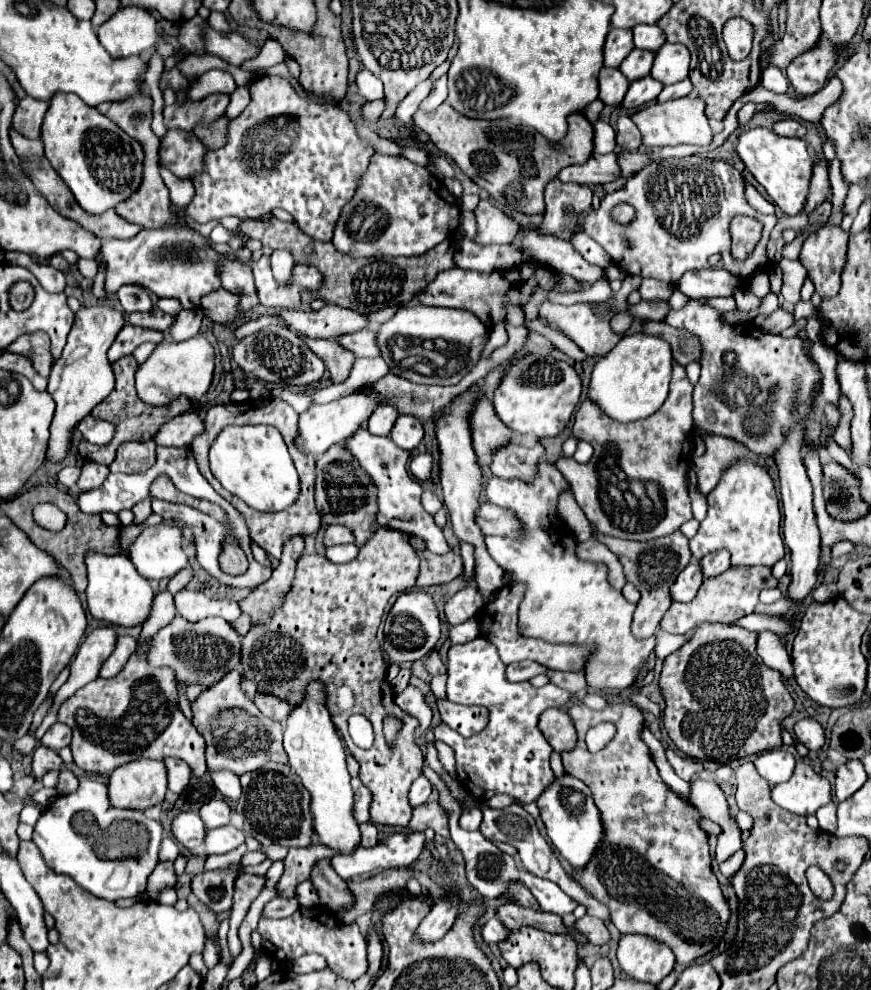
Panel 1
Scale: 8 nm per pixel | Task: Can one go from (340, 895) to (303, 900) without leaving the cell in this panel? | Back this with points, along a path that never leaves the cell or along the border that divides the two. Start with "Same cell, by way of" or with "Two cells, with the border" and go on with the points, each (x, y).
Two cells, with the border (310, 879), (312, 880), (312, 884), (314, 884), (315, 889), (318, 891), (319, 905)

